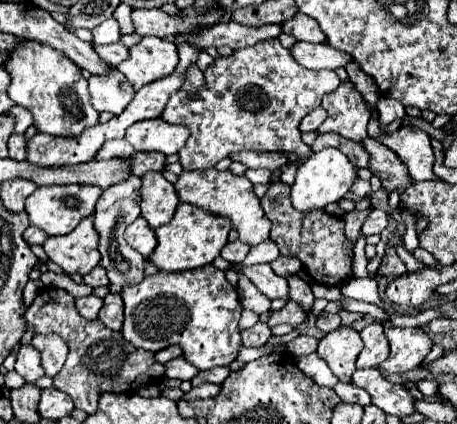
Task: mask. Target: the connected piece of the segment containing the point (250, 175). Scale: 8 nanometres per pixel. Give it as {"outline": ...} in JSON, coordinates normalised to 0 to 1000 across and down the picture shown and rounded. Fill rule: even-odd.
{"outline":[[[540,399],[536,417],[540,417],[554,436],[562,436],[562,432],[589,432],[593,403],[589,403],[589,399]]]}

